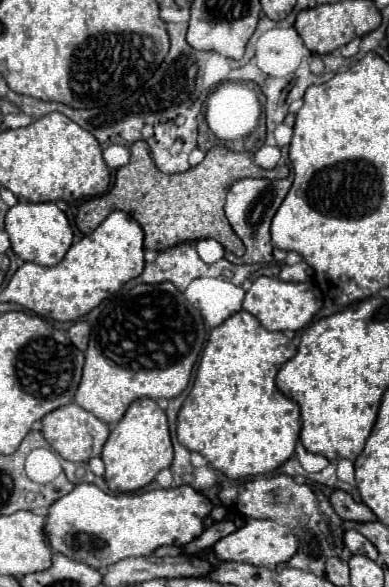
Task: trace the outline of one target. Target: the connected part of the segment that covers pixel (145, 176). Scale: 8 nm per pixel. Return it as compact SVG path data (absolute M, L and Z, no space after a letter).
M137 140L131 146L131 162L117 170L115 186L107 194L101 194L97 198L83 202L79 206L75 224L83 234L91 234L107 218L107 214L111 214L113 210L123 210L141 224L145 232L147 250L163 252L185 240L193 242L199 238L213 238L219 244L223 244L225 250L233 252L235 256L243 256L245 246L229 226L223 212L227 182L231 186L235 180L241 180L241 178L275 180L275 178L287 178L287 176L289 176L287 166L277 166L273 170L263 170L259 166L255 168L255 162L249 152L233 152L233 150L227 150L225 146L217 146L209 150L205 160L199 166L189 168L187 172L163 174L161 170L157 170L147 142Z

